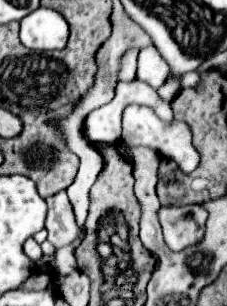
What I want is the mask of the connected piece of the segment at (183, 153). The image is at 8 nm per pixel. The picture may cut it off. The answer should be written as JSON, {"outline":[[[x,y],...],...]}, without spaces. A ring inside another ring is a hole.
{"outline":[[[138,104],[126,106],[126,110],[122,114],[122,142],[126,146],[128,144],[130,146],[146,146],[146,148],[154,150],[156,154],[160,152],[162,158],[174,160],[184,174],[194,172],[198,168],[198,164],[200,164],[200,154],[198,154],[198,150],[192,144],[192,130],[190,130],[190,126],[186,122],[182,122],[182,120],[164,122],[148,106],[138,106]]]}

